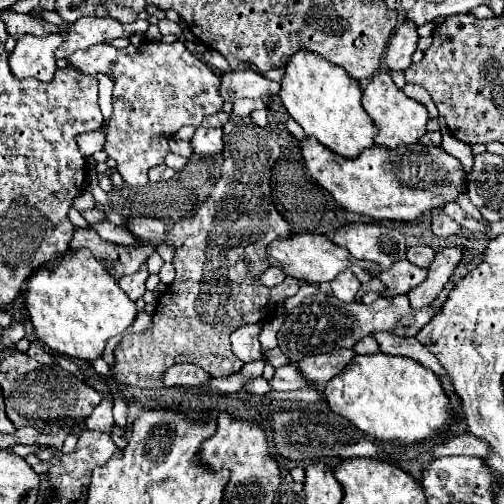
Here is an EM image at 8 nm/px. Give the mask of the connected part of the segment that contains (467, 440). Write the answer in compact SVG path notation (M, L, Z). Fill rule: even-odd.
M459 435L459 437L451 437L445 443L437 445L433 449L435 457L443 457L443 455L473 455L473 457L487 457L489 449L487 449L487 441L479 441L477 437L467 435Z

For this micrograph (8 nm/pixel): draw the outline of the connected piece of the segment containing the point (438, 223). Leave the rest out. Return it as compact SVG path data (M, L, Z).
M433 209L431 215L433 215L431 217L431 229L437 237L447 239L459 231L459 223L455 223L451 217L447 217L441 209Z

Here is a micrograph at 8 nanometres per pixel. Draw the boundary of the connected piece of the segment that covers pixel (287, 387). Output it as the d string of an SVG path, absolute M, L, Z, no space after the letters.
M283 365L275 371L275 377L269 381L275 391L293 391L293 389L311 389L313 385L299 375L295 365Z

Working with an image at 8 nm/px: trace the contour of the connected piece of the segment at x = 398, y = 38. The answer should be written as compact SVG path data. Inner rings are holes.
M403 21L397 27L385 51L389 69L407 69L411 65L411 55L417 49L417 39L417 25L411 25L411 21Z

